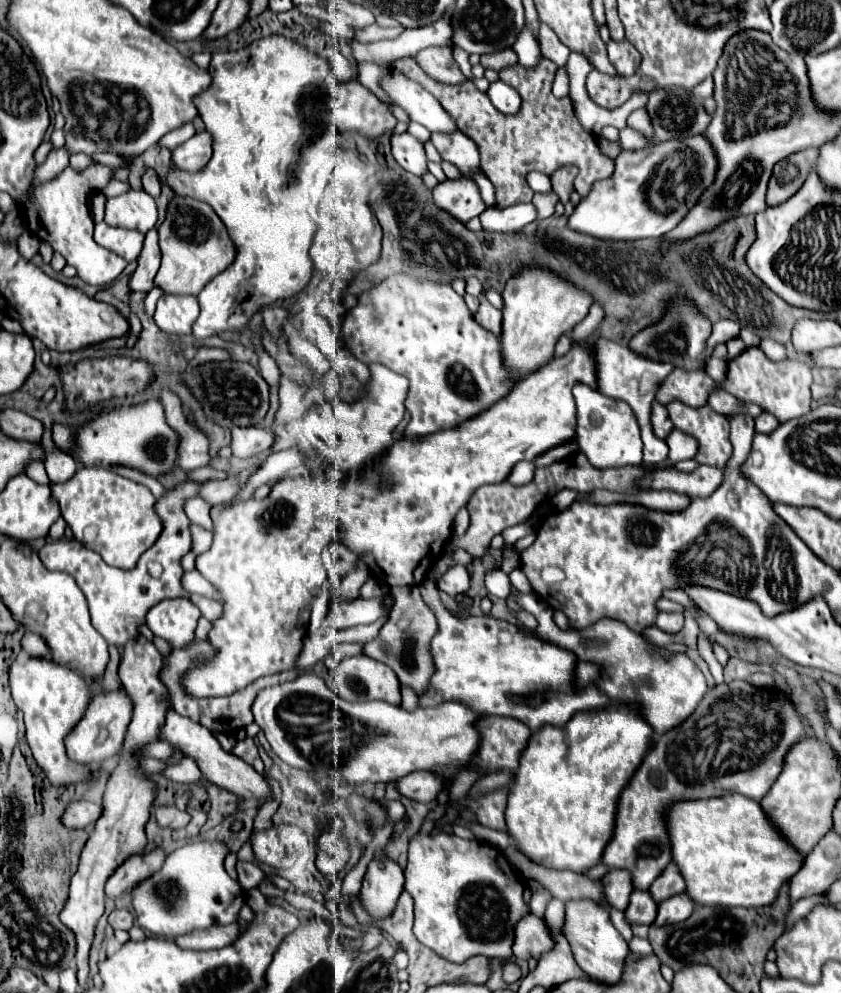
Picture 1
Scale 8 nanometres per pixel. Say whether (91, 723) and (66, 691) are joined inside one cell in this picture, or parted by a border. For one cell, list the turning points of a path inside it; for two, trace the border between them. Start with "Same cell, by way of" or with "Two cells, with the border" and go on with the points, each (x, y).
Two cells, with the border (91, 697), (84, 717), (65, 739), (65, 749), (70, 760), (94, 766)

